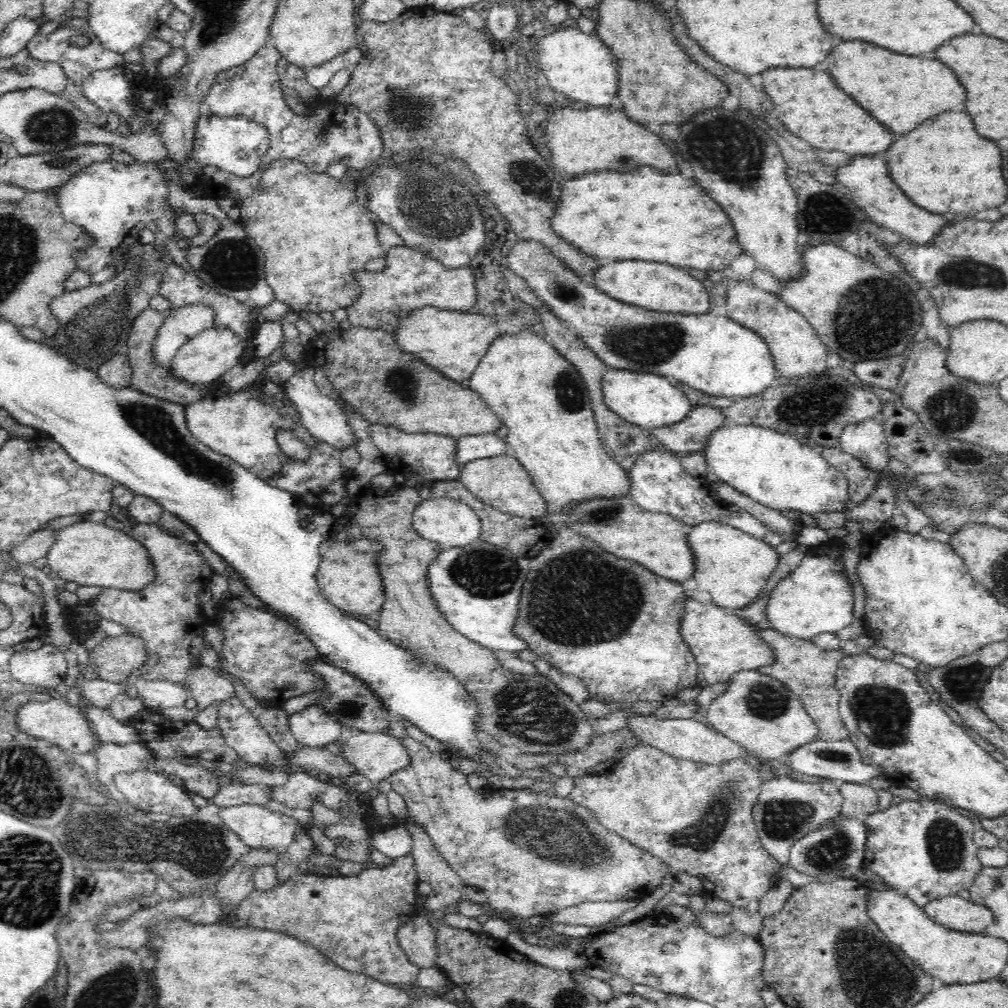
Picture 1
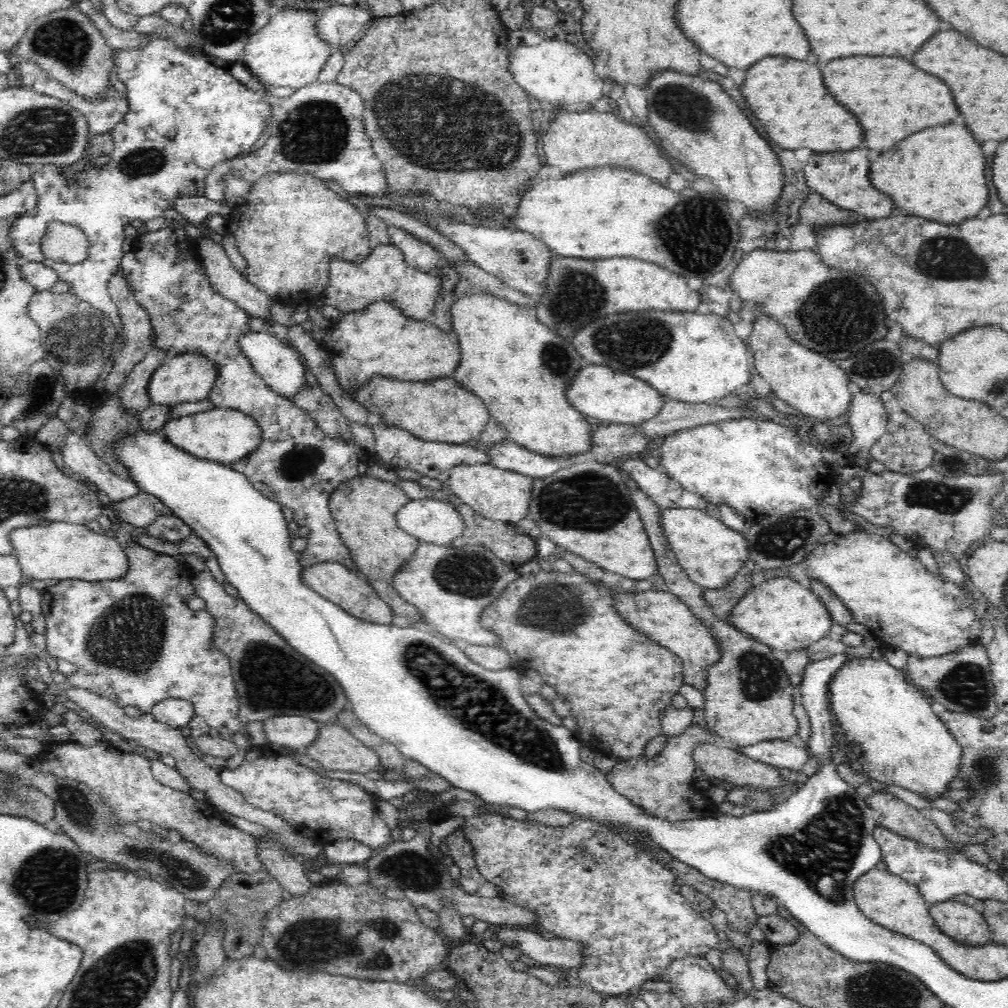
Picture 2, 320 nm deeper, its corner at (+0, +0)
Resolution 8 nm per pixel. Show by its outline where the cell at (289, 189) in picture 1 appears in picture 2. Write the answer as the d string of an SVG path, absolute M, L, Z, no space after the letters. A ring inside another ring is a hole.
M300 171L267 172L249 188L245 203L236 206L227 217L227 234L235 238L235 246L244 256L247 267L244 275L256 288L273 299L294 300L294 307L305 308L325 296L330 286L330 262L334 259L360 264L372 252L370 237L362 210L356 210L336 192L326 187L325 181Z

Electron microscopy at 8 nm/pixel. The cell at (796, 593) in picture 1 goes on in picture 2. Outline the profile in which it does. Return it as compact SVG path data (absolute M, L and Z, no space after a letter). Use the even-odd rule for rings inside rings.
M769 576L750 590L730 614L738 631L766 644L770 649L793 651L818 643L833 628L831 611L810 588L804 588L791 577Z

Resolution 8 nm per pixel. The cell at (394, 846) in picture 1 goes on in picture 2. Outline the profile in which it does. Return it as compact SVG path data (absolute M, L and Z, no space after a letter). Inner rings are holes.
M338 839L324 844L324 858L332 863L364 864L376 850L354 839Z

